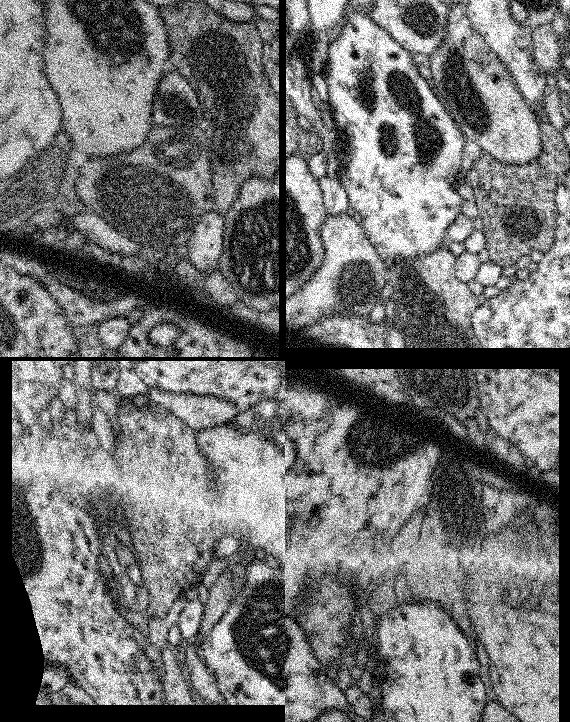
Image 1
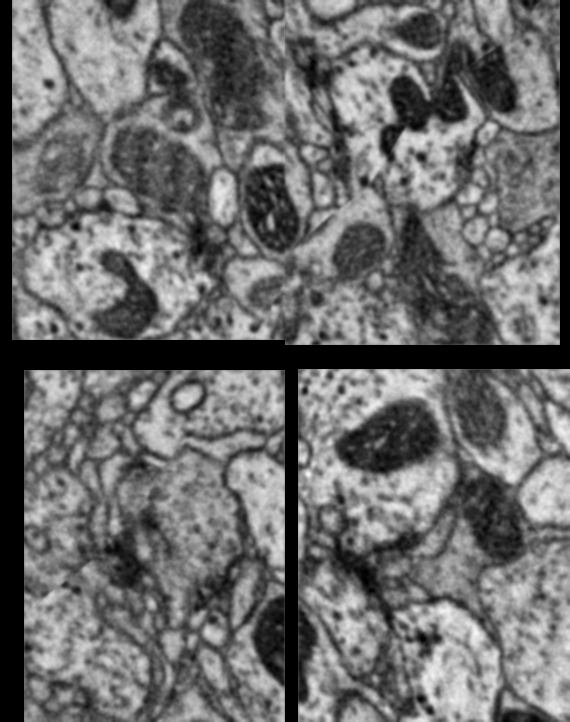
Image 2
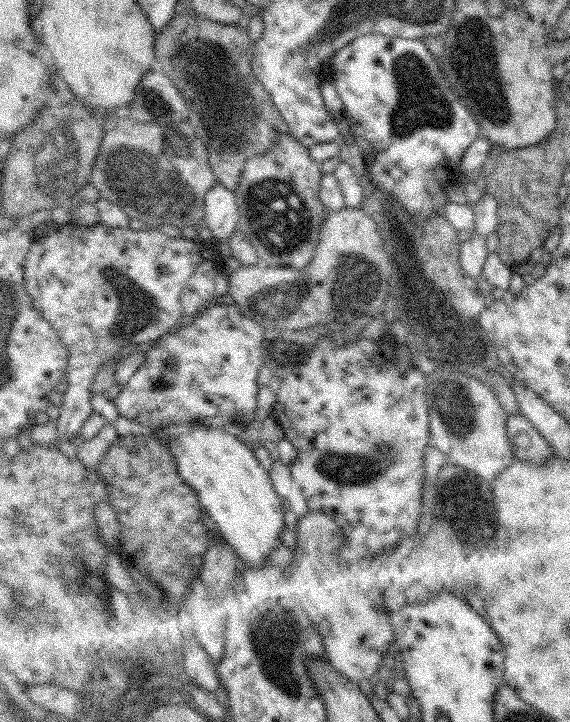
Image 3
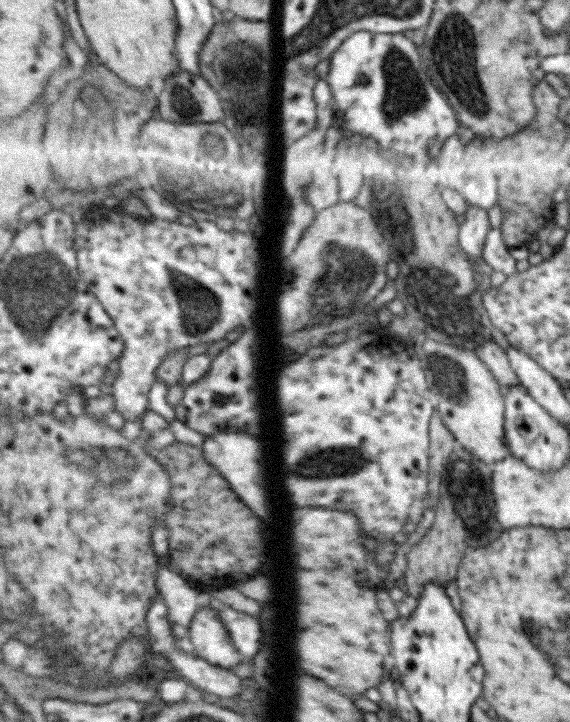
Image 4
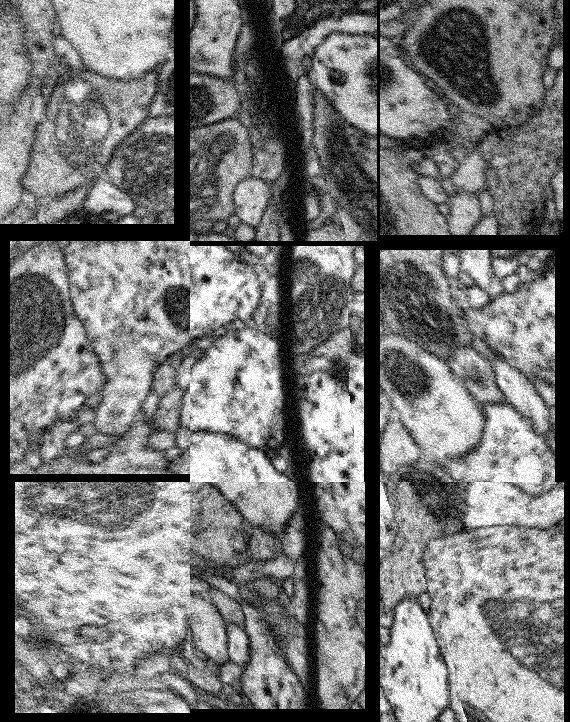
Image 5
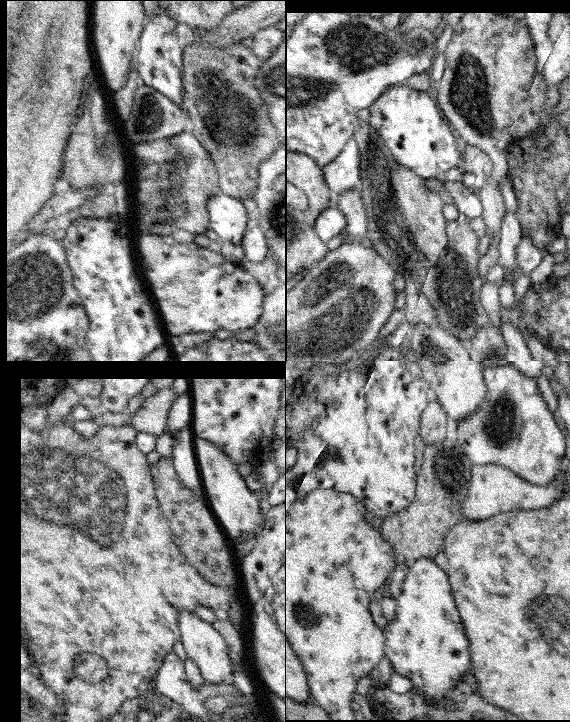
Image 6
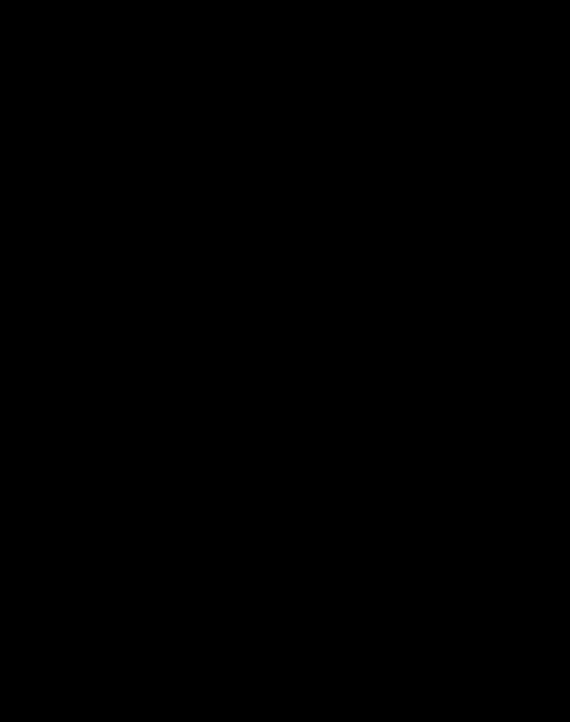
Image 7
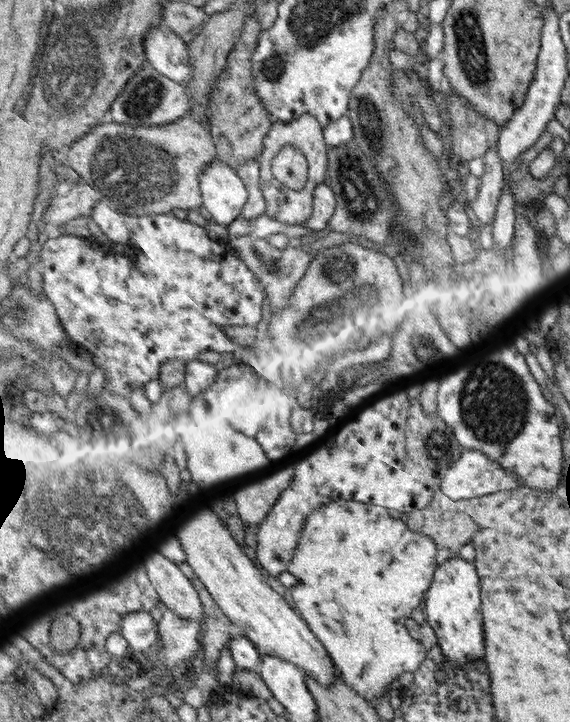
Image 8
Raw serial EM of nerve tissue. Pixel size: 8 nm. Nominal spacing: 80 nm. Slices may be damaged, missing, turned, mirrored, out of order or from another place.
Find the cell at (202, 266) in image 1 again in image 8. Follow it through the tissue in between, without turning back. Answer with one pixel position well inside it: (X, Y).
(225, 192)

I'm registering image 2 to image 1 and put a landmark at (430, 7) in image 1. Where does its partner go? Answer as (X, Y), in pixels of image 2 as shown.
(437, 21)

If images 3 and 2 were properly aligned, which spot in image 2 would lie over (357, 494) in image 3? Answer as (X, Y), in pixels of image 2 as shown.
(369, 475)

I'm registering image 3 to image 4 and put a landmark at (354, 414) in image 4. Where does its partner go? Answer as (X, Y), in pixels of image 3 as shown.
(353, 426)

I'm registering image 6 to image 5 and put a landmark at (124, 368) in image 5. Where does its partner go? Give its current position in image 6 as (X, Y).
(115, 345)

